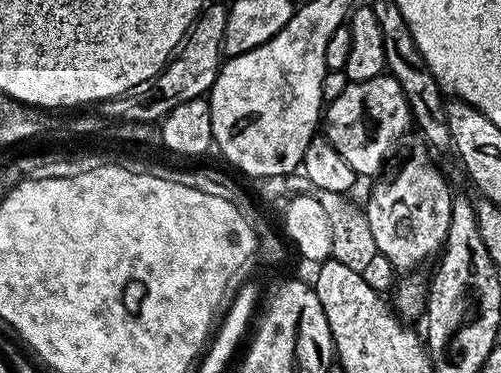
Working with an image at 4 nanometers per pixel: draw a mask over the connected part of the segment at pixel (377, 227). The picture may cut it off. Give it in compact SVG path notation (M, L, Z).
M414 155L394 175L391 183L378 183L370 191L370 196L364 202L364 210L368 226L372 229L373 240L376 241L376 249L379 256L387 259L398 273L410 273L421 265L425 259L430 259L439 254L445 248L448 237L448 225L452 217L452 201L454 195L446 184L446 179L430 164L426 155Z

